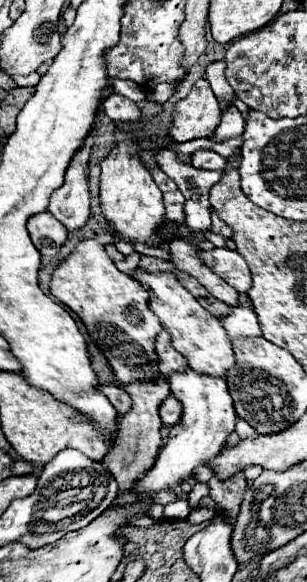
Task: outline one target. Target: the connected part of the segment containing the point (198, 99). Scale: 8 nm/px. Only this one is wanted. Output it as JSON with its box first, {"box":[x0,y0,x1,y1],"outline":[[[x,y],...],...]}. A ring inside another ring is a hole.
{"box":[170,79,222,143],"outline":[[[206,79],[196,81],[190,95],[174,105],[170,117],[170,137],[176,143],[210,137],[220,125],[222,109]]]}

